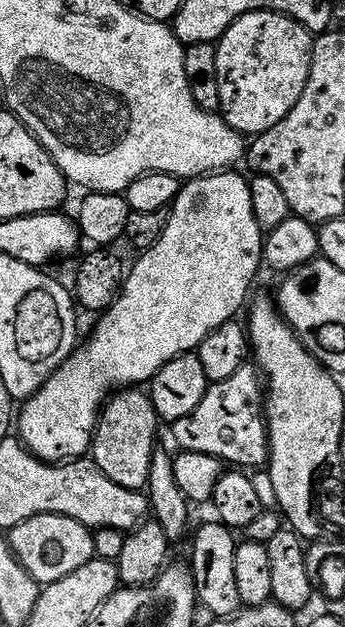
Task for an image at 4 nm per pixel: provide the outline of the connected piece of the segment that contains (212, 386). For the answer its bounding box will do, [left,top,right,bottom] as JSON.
[172,363,268,467]

